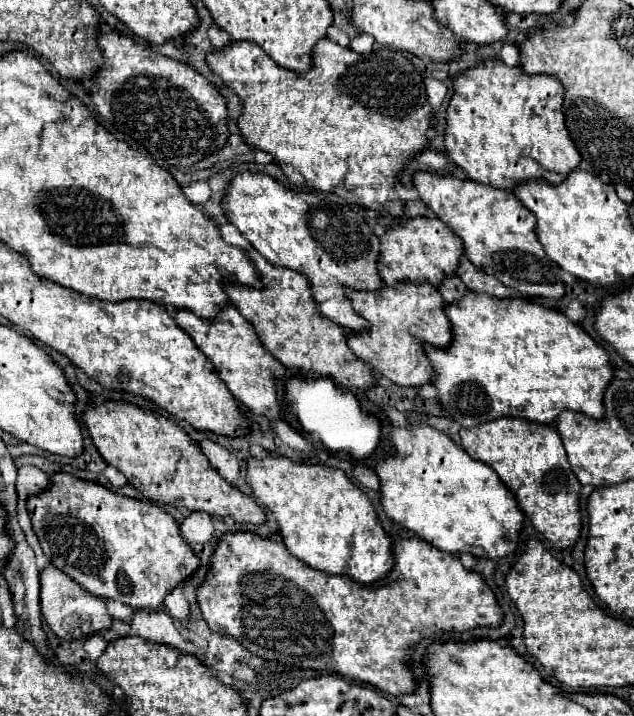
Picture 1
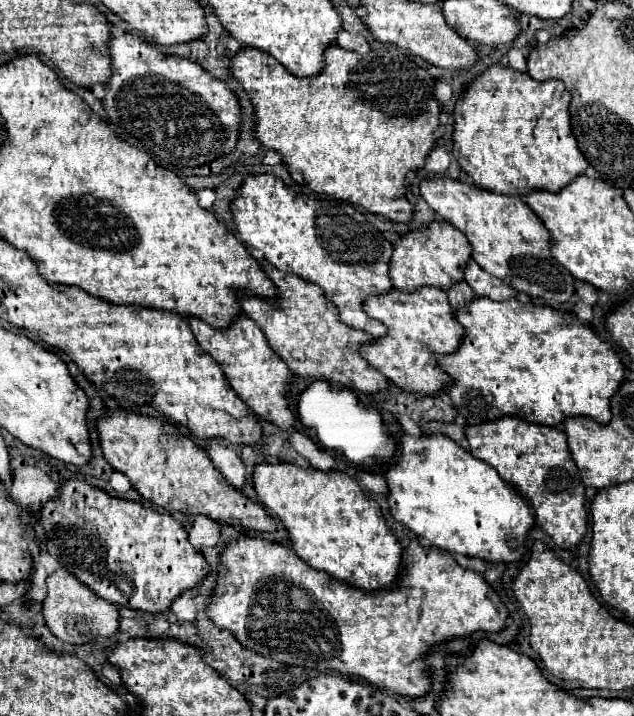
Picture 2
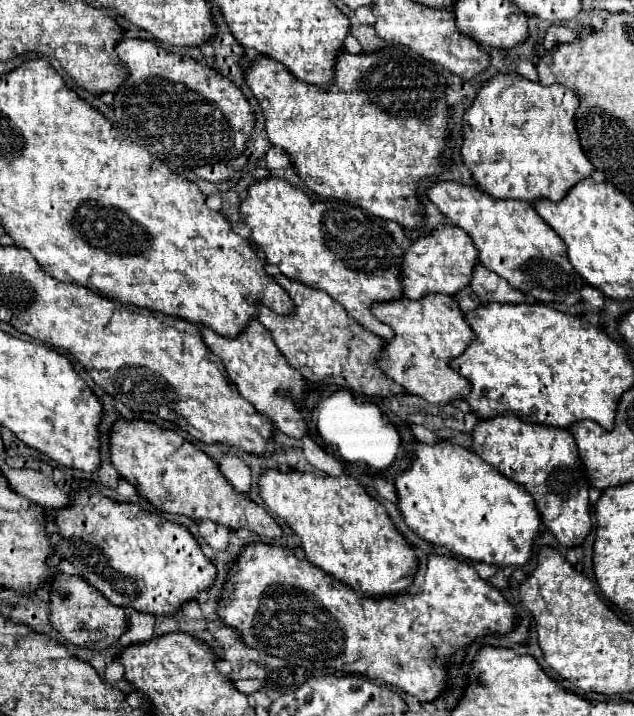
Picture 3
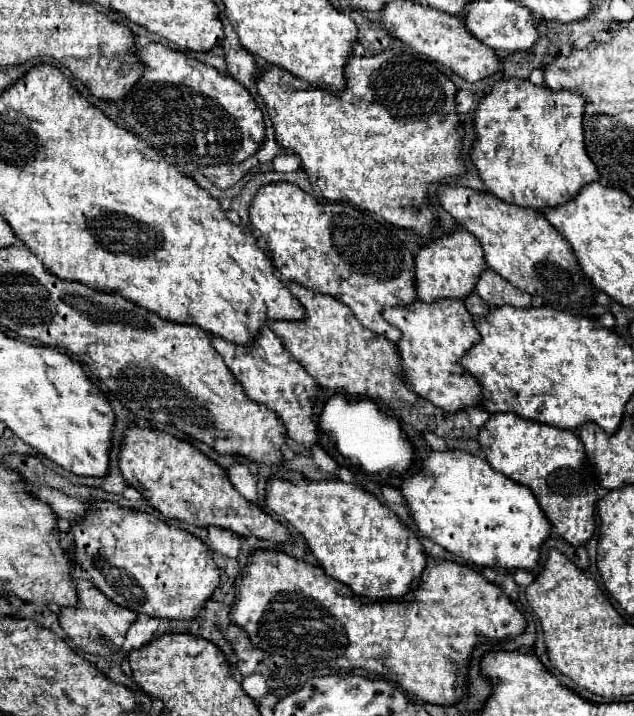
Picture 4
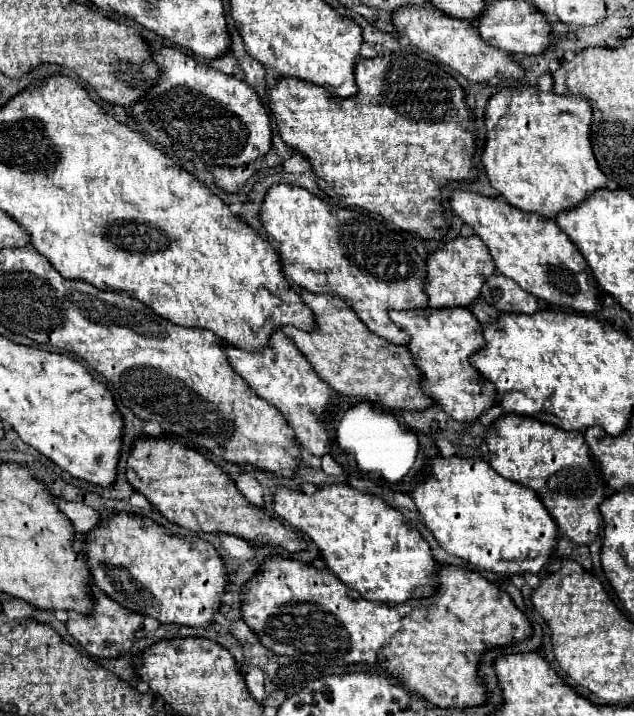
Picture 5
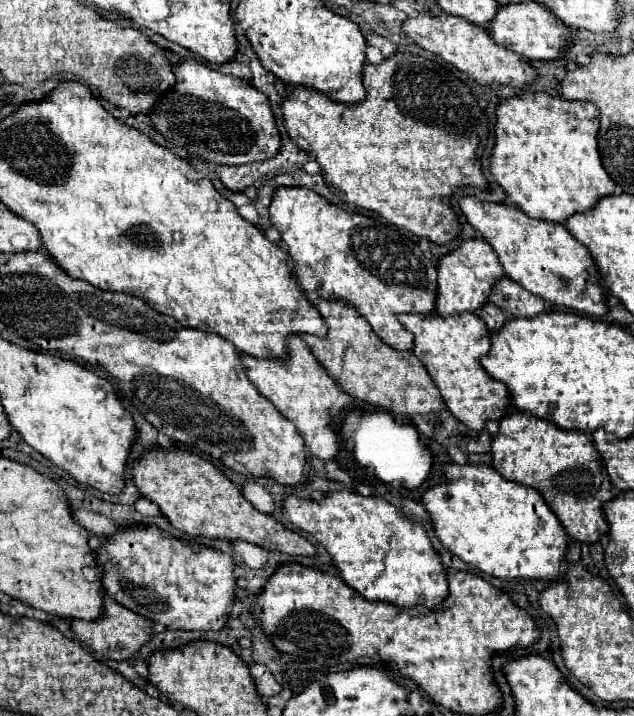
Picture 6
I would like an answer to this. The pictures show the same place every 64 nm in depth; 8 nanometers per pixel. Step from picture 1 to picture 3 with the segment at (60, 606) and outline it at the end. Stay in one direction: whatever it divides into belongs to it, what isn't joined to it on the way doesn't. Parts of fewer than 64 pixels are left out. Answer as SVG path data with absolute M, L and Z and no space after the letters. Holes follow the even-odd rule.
M58 572L50 586L50 624L72 644L82 648L108 648L118 642L120 634L126 630L126 612L120 606L110 604L98 590L78 576L68 576Z

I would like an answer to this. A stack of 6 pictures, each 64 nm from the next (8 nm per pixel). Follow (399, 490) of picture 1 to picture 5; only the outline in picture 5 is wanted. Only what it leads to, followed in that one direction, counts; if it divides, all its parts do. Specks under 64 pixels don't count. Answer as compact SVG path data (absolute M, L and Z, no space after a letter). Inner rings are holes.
M436 456L430 460L430 474L410 492L410 498L436 542L448 554L470 562L476 570L496 574L538 574L548 568L550 552L556 546L556 522L550 518L534 490L502 478L490 468L488 462L464 456Z

